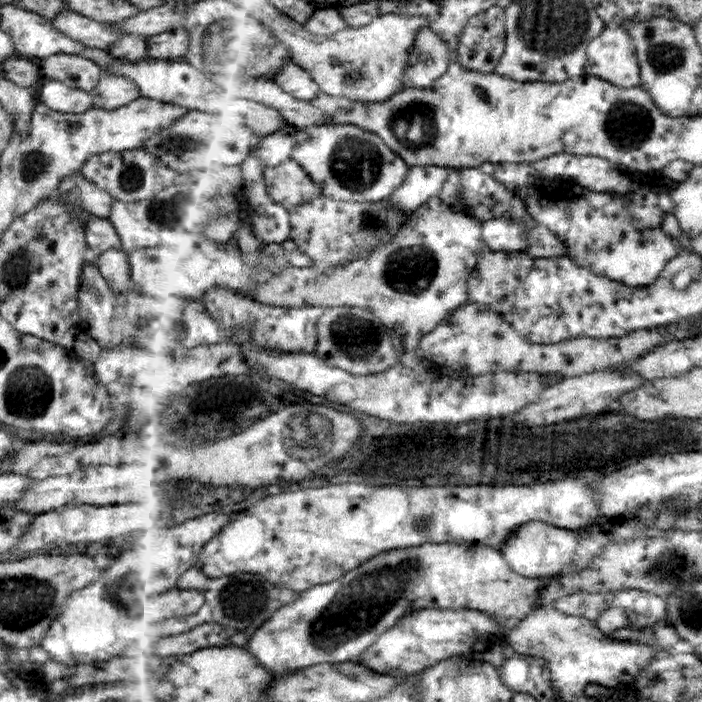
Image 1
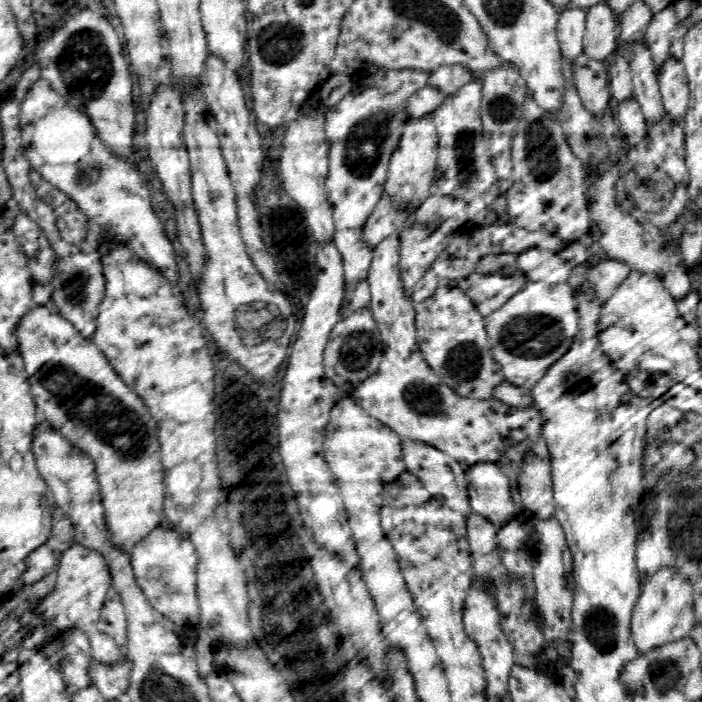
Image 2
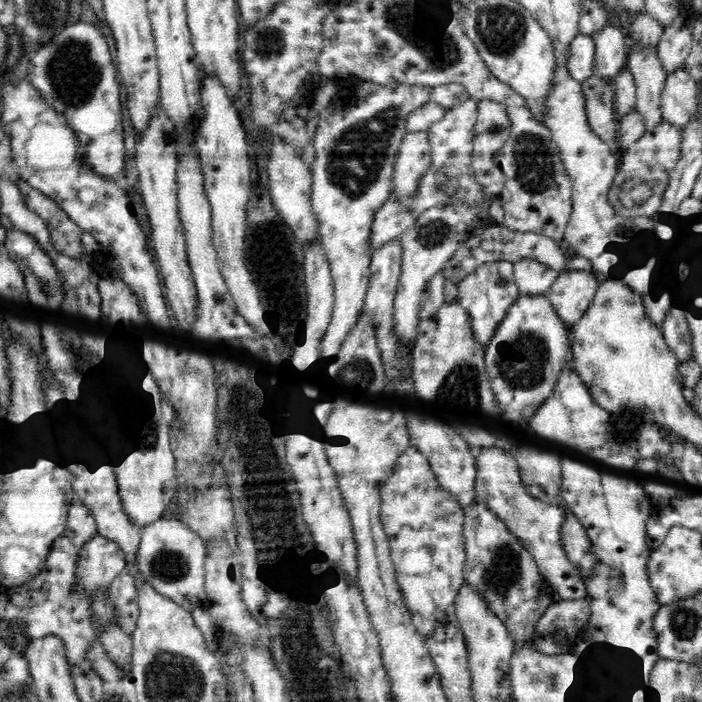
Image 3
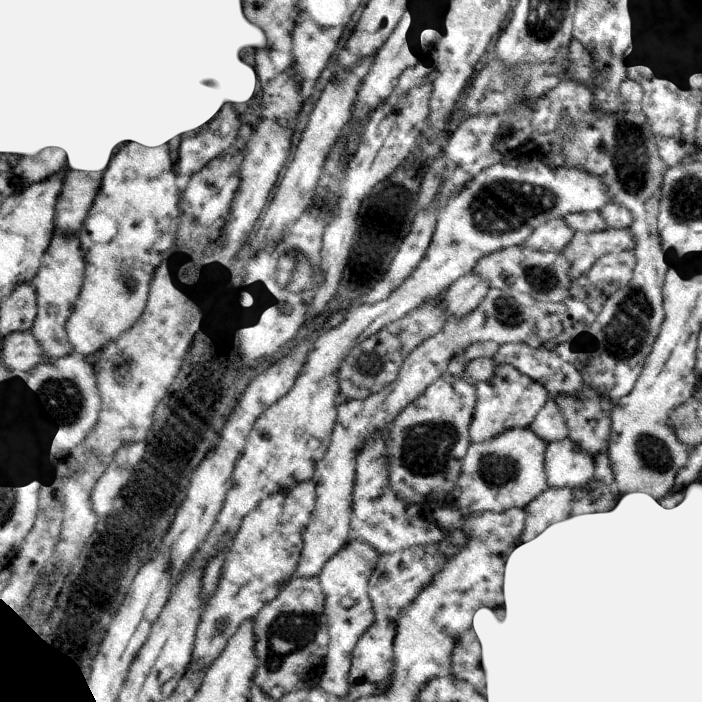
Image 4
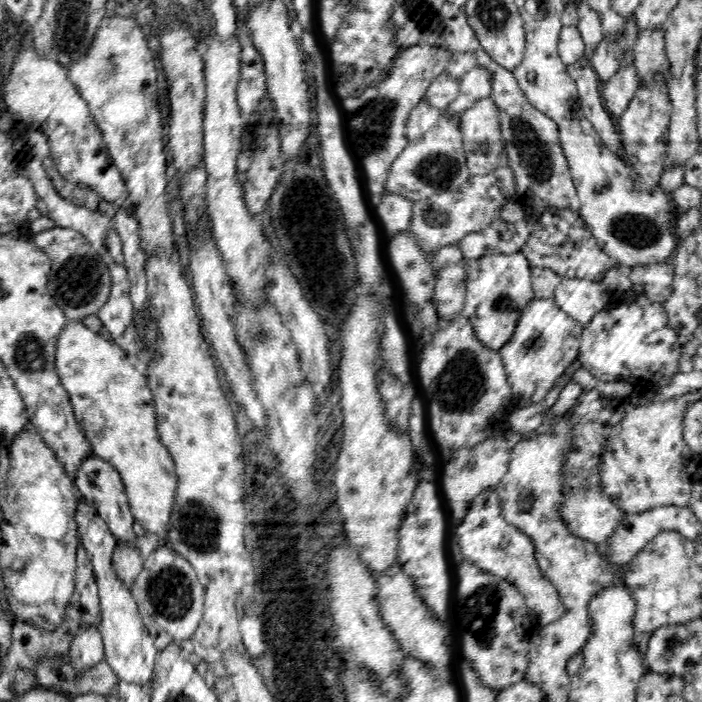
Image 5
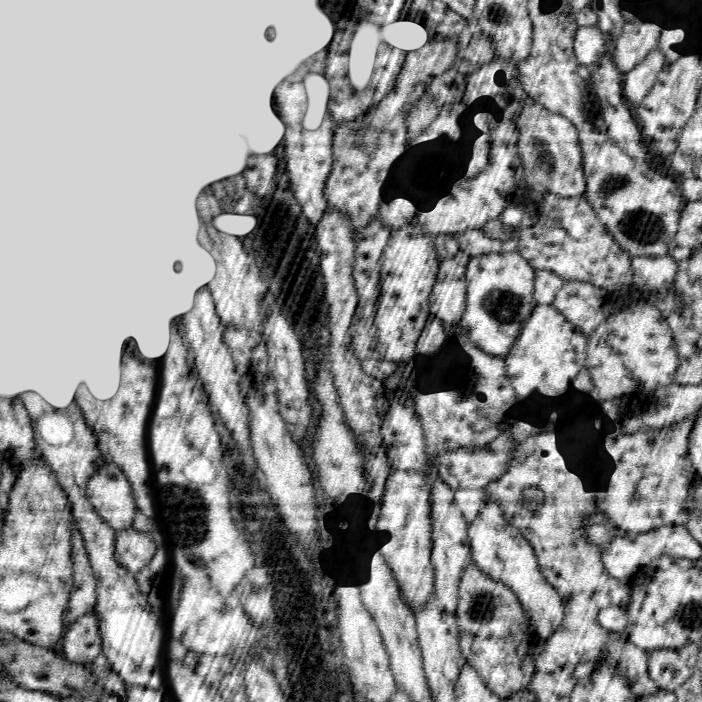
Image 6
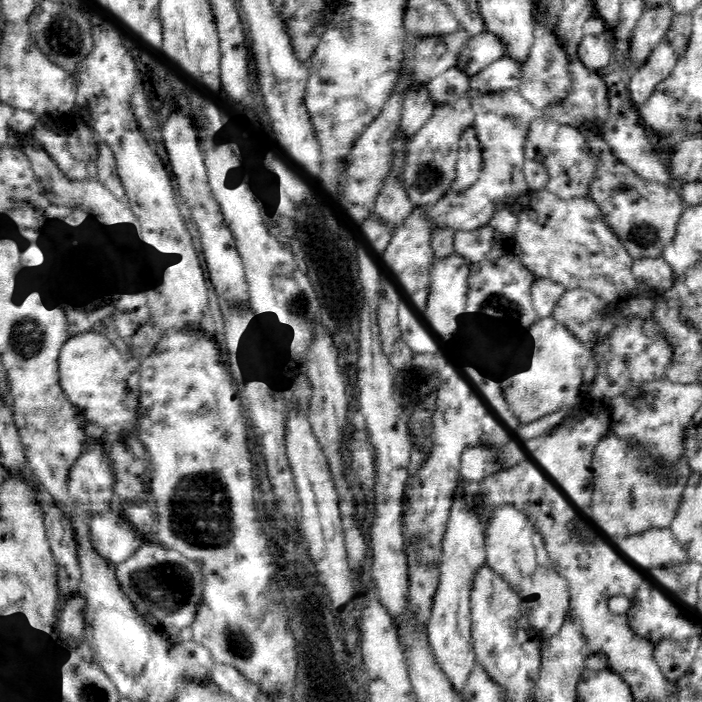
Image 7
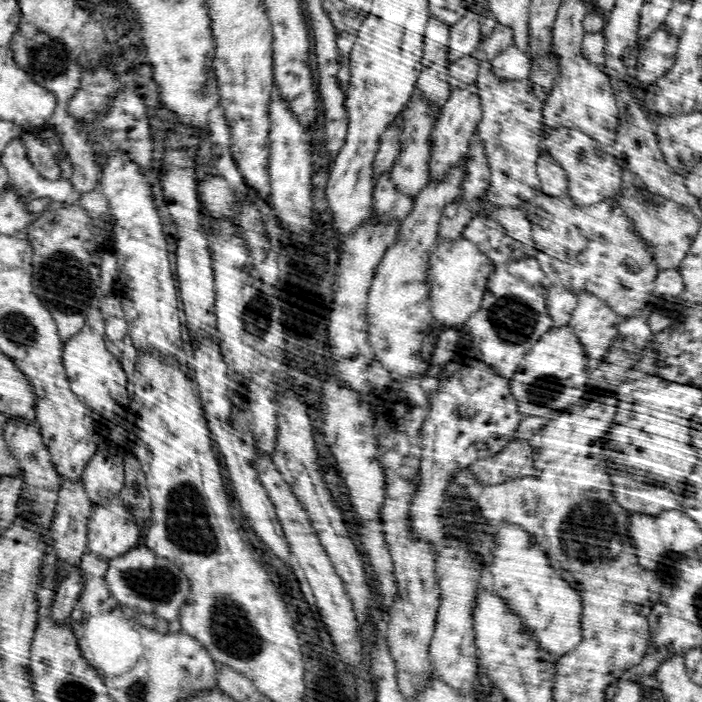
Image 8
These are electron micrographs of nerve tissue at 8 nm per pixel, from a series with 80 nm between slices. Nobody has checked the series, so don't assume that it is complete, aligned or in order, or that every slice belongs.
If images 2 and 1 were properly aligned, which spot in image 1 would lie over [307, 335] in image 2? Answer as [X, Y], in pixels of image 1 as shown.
[331, 385]

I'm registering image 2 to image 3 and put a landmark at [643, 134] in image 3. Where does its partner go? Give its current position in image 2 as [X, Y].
[645, 117]

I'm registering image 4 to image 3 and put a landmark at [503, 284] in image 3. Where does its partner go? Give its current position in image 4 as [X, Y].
[527, 402]

